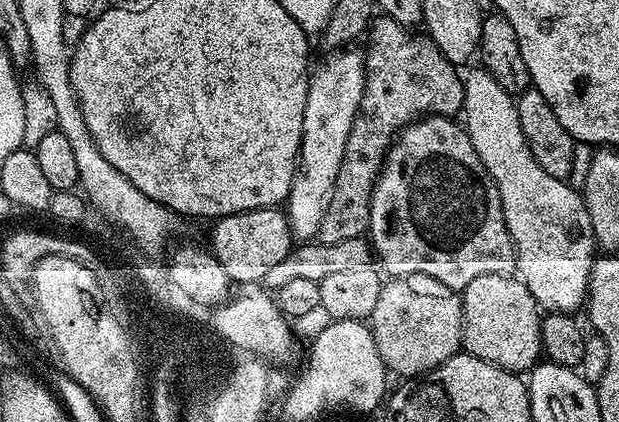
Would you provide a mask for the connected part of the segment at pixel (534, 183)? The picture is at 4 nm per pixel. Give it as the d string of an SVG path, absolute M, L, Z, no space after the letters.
M476 68L465 74L461 122L481 164L485 164L489 176L497 184L505 224L515 245L515 269L518 277L525 284L525 288L529 288L540 311L574 315L575 309L578 306L580 309L587 301L591 269L597 257L593 224L582 193L576 187L574 190L570 181L549 176L549 172L545 172L545 168L541 168L541 164L533 160L533 152L529 152L525 132L521 132L521 116L516 95L501 88L501 84L493 80L488 70Z

